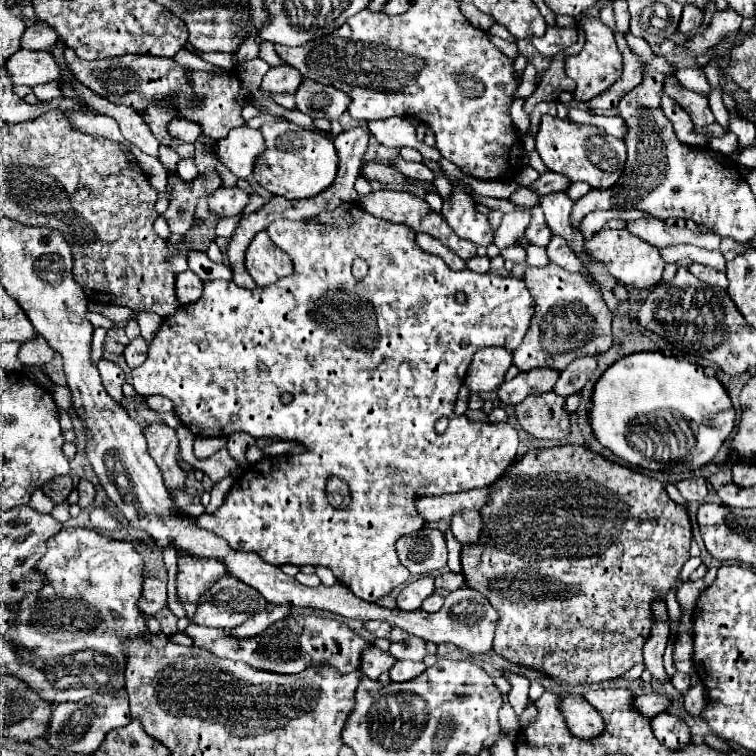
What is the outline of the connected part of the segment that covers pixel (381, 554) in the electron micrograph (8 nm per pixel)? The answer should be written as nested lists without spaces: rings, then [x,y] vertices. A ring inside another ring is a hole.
[[[339,204],[339,208],[331,212],[323,212],[319,216],[307,218],[307,220],[275,220],[275,224],[269,224],[267,234],[271,240],[285,250],[293,260],[293,274],[277,280],[271,286],[265,288],[241,288],[231,280],[213,280],[205,282],[203,296],[189,306],[183,306],[181,312],[169,316],[163,320],[155,340],[149,346],[147,360],[135,368],[131,374],[133,388],[139,396],[147,398],[151,394],[161,394],[173,402],[173,412],[179,416],[183,426],[187,426],[195,436],[217,436],[227,438],[233,432],[245,432],[253,438],[275,438],[275,440],[299,440],[305,450],[297,450],[295,454],[281,454],[281,456],[269,456],[259,460],[257,464],[249,466],[247,472],[235,480],[233,488],[225,496],[225,502],[219,510],[211,514],[203,514],[197,520],[197,526],[215,532],[217,536],[225,538],[233,548],[239,548],[243,552],[257,552],[265,562],[273,566],[283,564],[295,564],[295,566],[327,566],[333,570],[335,578],[345,584],[357,598],[367,602],[377,602],[381,596],[389,594],[391,590],[403,586],[409,578],[409,570],[399,562],[395,556],[395,542],[409,532],[417,532],[423,528],[425,520],[417,514],[415,498],[419,496],[441,496],[441,494],[453,494],[473,488],[485,488],[491,486],[495,480],[499,480],[505,474],[509,465],[516,459],[519,446],[518,432],[509,424],[477,424],[467,420],[465,416],[457,416],[453,412],[455,406],[455,389],[459,389],[462,380],[467,374],[467,368],[473,360],[473,354],[479,348],[487,346],[499,346],[513,352],[525,332],[529,330],[529,322],[533,318],[533,298],[529,298],[529,290],[523,284],[521,278],[513,276],[497,276],[497,274],[477,274],[469,268],[465,270],[451,270],[439,256],[427,254],[419,248],[415,242],[415,230],[411,230],[405,224],[395,224],[389,220],[381,220],[377,216],[371,216],[365,212],[359,204]],[[355,258],[363,258],[369,262],[369,274],[363,280],[355,280],[351,274],[351,262]],[[463,292],[465,302],[459,304],[455,294]],[[289,392],[293,400],[289,404],[281,402],[281,394]],[[439,418],[449,418],[449,428],[443,434],[435,432],[435,422]],[[329,476],[337,476],[343,482],[349,484],[351,490],[351,502],[347,508],[333,508],[327,500],[325,484]]]

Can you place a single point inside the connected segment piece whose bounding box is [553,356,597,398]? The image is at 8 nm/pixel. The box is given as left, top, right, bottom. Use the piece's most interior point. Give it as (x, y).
(571, 380)

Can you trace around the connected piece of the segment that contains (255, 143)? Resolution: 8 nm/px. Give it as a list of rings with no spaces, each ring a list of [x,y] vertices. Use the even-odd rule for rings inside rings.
[[[239,126],[233,128],[223,140],[215,144],[215,156],[237,176],[249,178],[255,166],[255,158],[265,150],[263,136],[259,130]]]

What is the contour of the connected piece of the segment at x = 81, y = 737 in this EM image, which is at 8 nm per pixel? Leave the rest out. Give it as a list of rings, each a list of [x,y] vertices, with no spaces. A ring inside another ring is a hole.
[[[121,690],[115,696],[107,694],[93,694],[81,702],[67,702],[67,704],[57,704],[53,708],[51,720],[49,720],[49,734],[47,734],[47,744],[51,748],[61,748],[69,750],[75,754],[93,754],[101,742],[105,740],[105,734],[113,728],[119,728],[131,720],[129,716],[129,698],[127,692]]]

